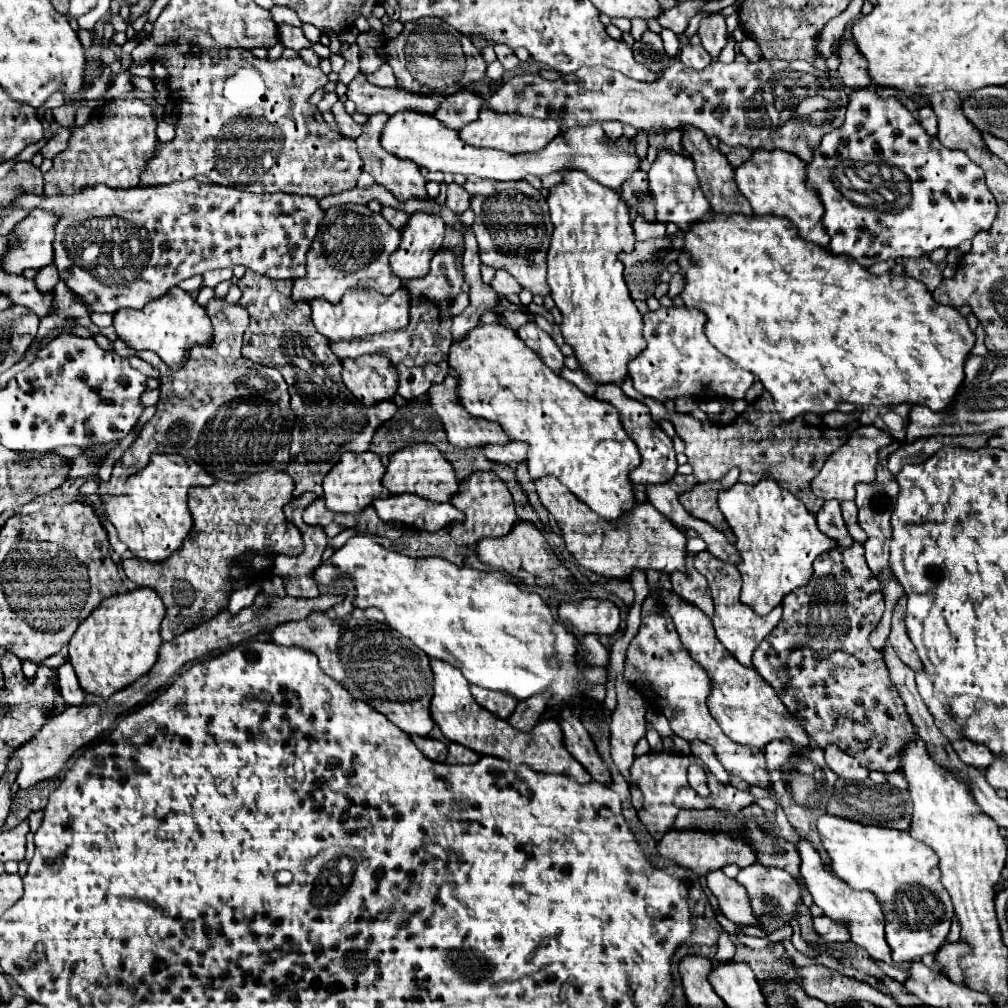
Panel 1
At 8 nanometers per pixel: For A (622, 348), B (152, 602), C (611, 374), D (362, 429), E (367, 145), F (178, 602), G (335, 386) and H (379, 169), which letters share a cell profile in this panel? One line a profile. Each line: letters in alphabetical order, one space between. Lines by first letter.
A C
B
D G
E H
F

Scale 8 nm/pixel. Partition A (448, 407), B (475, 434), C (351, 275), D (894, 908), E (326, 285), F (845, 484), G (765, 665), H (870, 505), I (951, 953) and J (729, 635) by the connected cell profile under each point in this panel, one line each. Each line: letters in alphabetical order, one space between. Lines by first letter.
A B
C E
D
F
G
H
I
J

